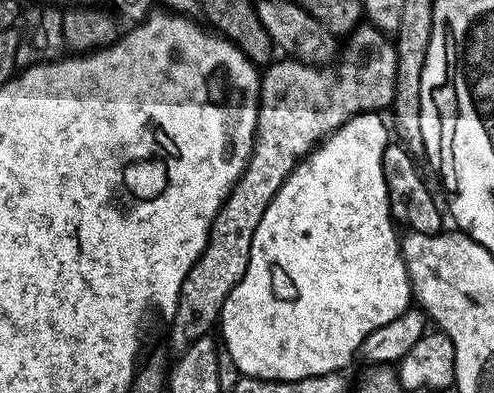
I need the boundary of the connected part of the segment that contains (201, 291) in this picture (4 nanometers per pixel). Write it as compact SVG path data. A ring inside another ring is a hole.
M359 25L350 32L345 43L346 48L340 51L342 64L335 71L302 63L293 57L282 57L261 72L258 120L252 132L254 145L250 148L250 159L212 221L204 253L196 265L188 269L188 277L184 277L178 308L168 323L174 353L186 351L192 341L210 335L213 327L215 330L219 326L228 293L232 293L248 269L256 225L260 225L264 209L268 209L288 173L354 115L382 113L393 104L398 64L395 40L379 27Z

